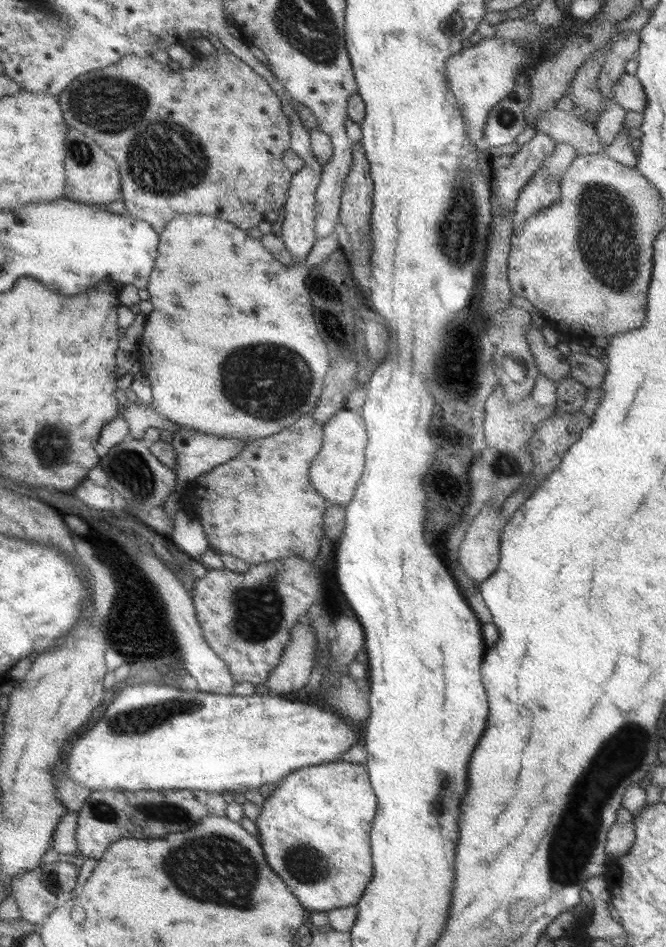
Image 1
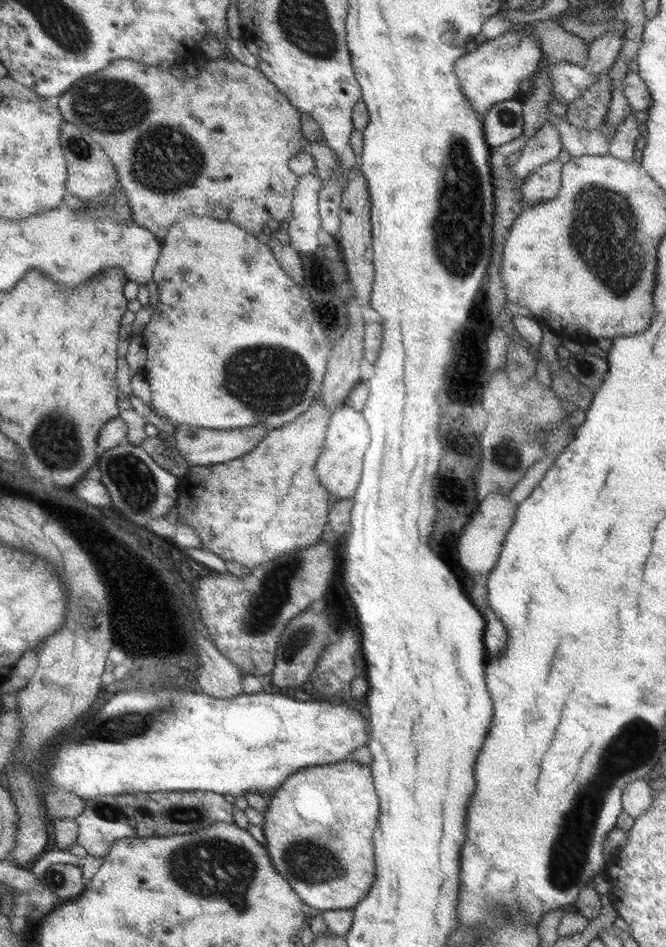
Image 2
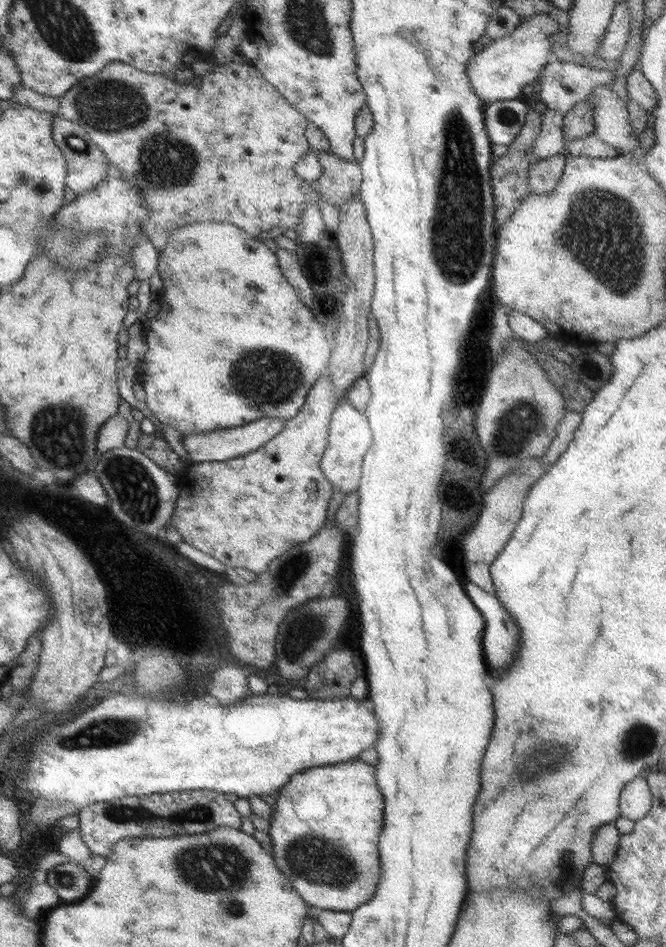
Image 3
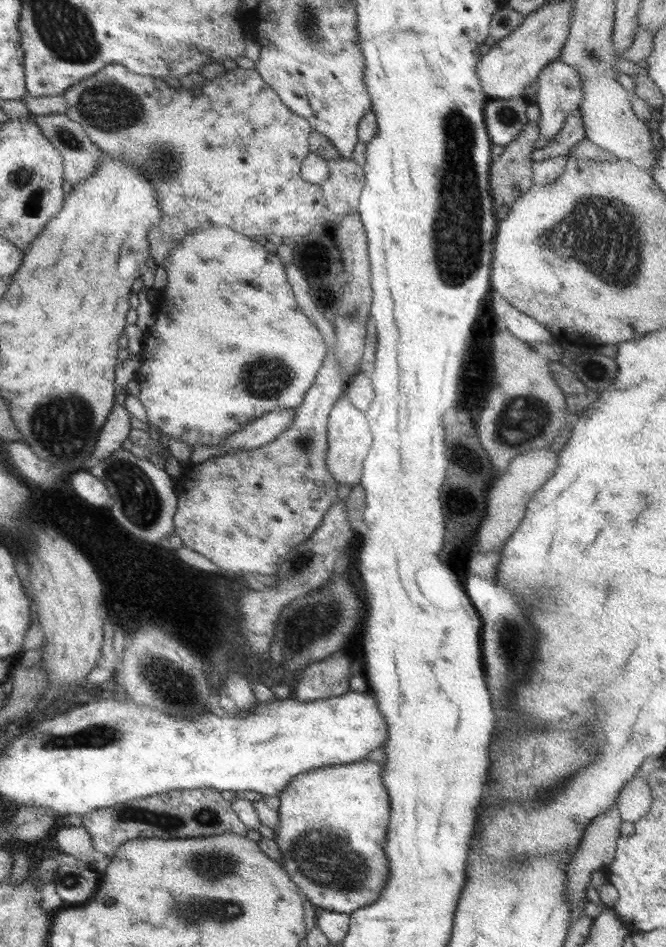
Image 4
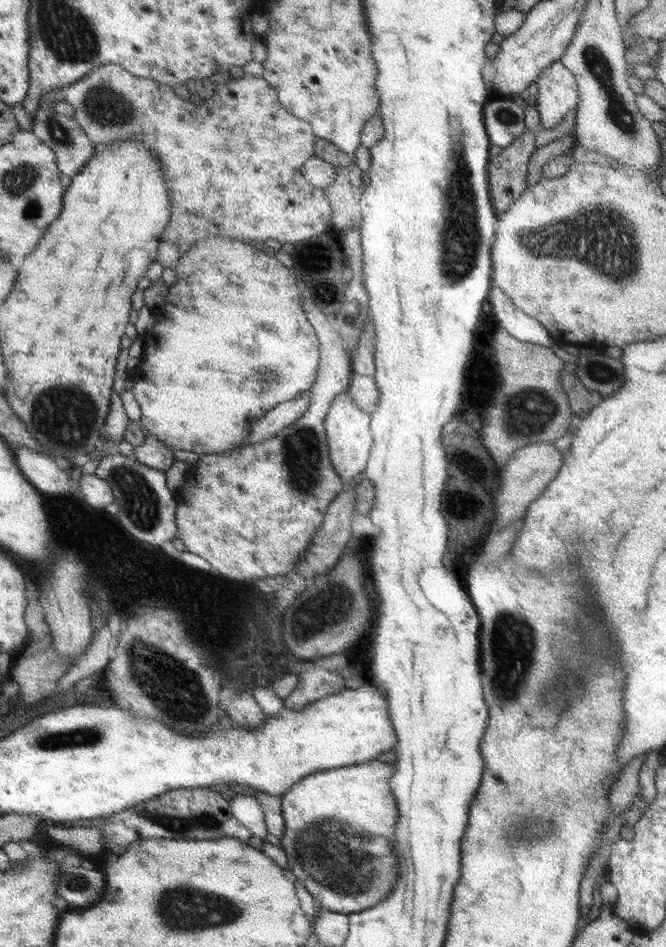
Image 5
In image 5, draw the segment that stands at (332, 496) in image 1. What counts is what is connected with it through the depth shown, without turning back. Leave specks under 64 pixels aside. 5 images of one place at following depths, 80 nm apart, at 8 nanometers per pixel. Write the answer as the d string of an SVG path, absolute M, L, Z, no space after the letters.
M347 392L336 394L331 406L327 409L323 426L326 432L331 466L343 481L350 481L366 468L369 450L372 447L369 423L370 415L359 410Z

